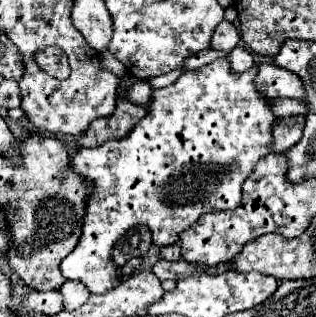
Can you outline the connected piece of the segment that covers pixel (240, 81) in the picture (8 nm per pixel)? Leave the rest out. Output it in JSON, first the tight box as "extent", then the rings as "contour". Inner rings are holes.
{"extent":[61,58,275,294],"contour":[[[221,58],[201,70],[189,70],[173,86],[155,90],[149,114],[129,132],[127,138],[105,142],[99,148],[81,148],[73,156],[71,170],[91,180],[95,184],[95,192],[87,202],[87,216],[79,244],[61,262],[65,278],[83,282],[93,294],[103,294],[121,282],[118,266],[111,264],[111,250],[131,226],[147,226],[151,230],[153,244],[169,246],[177,244],[179,232],[197,222],[201,214],[237,208],[241,202],[241,184],[251,174],[251,168],[259,158],[273,152],[271,124],[275,122],[275,116],[271,114],[267,100],[255,92],[255,68],[259,66],[255,64],[249,72],[235,74],[229,68],[229,60]]]}

